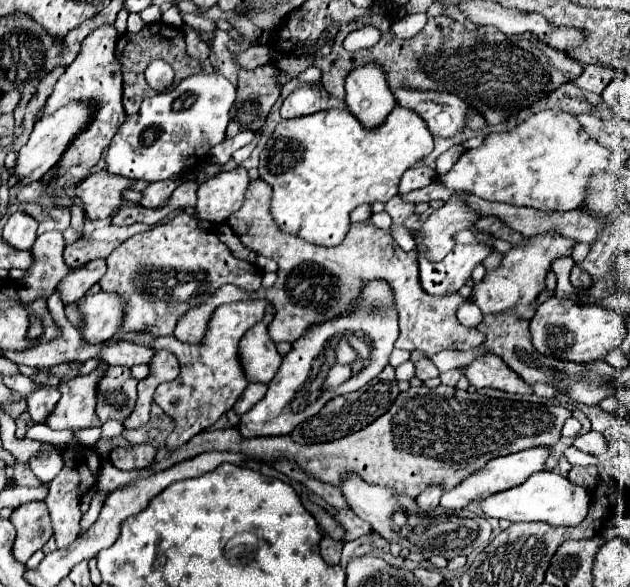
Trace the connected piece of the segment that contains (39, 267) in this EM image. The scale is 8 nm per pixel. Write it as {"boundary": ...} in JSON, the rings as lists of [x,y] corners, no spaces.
{"boundary":[[[49,231],[37,237],[35,245],[31,247],[33,265],[25,271],[25,277],[17,281],[21,303],[31,303],[39,295],[49,299],[57,283],[69,275],[69,269],[63,261],[63,249],[65,239],[59,231]]]}

